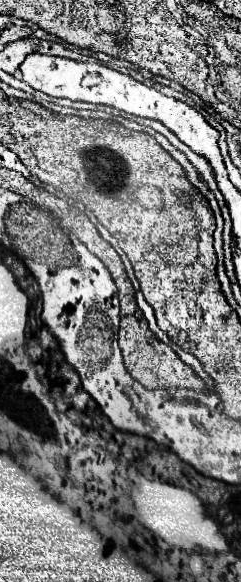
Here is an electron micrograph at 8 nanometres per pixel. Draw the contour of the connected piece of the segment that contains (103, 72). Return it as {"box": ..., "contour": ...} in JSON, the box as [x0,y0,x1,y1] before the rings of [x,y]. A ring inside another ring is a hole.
{"box":[19,53,221,163],"contour":[[[29,53],[25,57],[25,61],[19,65],[19,71],[21,71],[21,79],[27,85],[31,85],[33,89],[47,93],[51,97],[67,97],[71,101],[109,105],[109,107],[123,109],[137,117],[157,119],[167,129],[171,129],[183,143],[187,143],[195,153],[205,155],[209,159],[209,163],[219,163],[219,155],[221,155],[219,145],[217,145],[219,131],[213,129],[197,109],[189,107],[183,101],[167,97],[157,89],[147,87],[125,73],[119,73],[119,71],[99,65],[99,63],[77,63],[71,59],[41,55],[41,53]]]}

